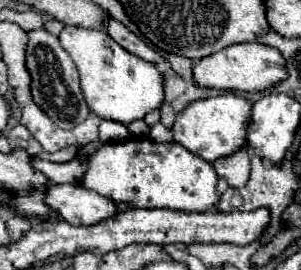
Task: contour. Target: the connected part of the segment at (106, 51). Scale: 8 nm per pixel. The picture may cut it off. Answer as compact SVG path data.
M65 27L59 35L59 41L75 61L85 101L97 117L127 125L131 121L143 119L149 111L161 107L165 99L161 73L155 69L153 63L127 53L107 33L85 27Z

